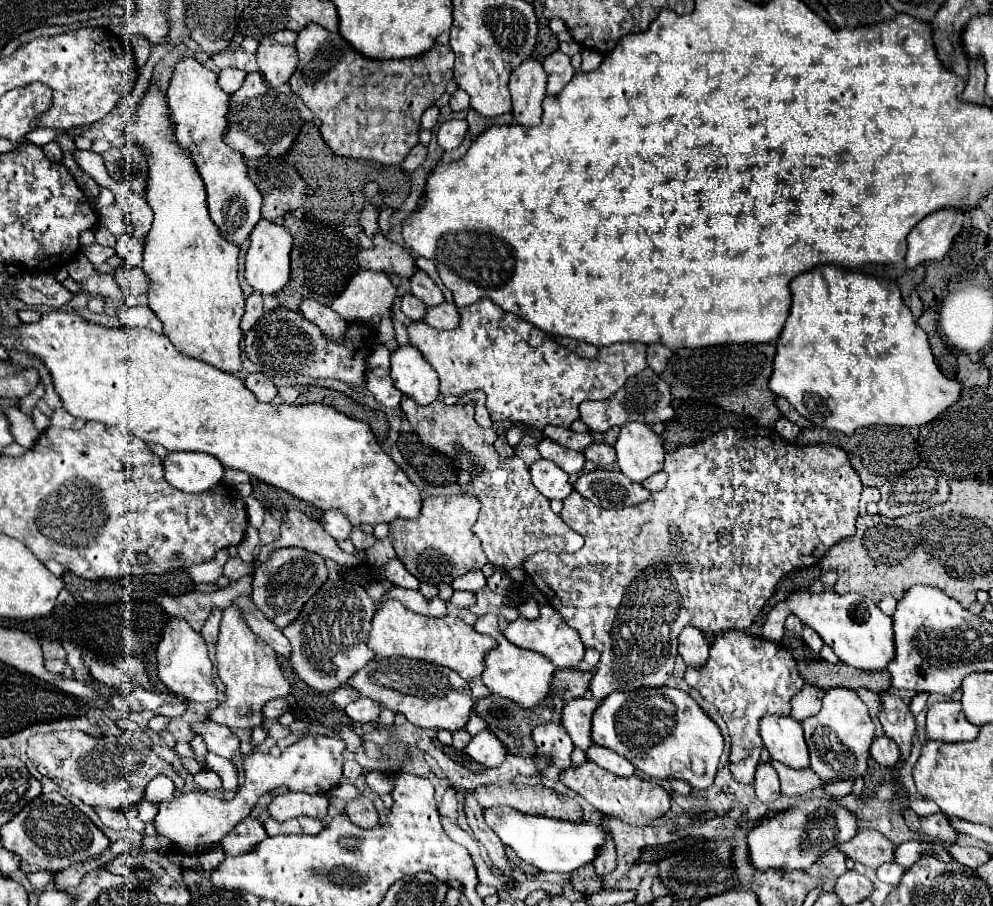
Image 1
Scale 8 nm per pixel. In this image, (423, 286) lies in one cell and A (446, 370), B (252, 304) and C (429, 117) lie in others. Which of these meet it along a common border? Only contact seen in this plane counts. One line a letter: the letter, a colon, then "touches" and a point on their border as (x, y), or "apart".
A: apart
B: apart
C: apart

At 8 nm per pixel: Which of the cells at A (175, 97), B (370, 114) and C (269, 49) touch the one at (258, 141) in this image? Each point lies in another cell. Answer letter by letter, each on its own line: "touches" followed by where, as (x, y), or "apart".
A: touches (228, 130)
B: touches (294, 93)
C: touches (267, 82)

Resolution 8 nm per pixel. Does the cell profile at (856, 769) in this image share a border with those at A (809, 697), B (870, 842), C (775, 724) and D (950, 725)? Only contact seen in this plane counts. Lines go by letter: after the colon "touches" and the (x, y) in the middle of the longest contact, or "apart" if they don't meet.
A: touches (818, 712)
B: apart
C: touches (806, 743)
D: apart

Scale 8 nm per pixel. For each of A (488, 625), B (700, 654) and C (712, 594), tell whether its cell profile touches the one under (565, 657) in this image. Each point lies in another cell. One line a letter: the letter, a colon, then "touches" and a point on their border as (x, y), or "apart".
A: touches (528, 649)
B: apart
C: touches (568, 624)

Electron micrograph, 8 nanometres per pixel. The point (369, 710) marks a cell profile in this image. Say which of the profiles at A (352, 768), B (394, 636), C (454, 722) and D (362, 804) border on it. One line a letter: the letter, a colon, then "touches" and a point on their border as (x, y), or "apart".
A: apart
B: apart
C: touches (373, 700)
D: apart

